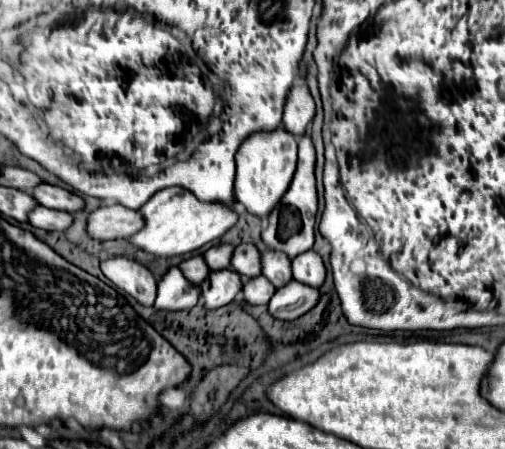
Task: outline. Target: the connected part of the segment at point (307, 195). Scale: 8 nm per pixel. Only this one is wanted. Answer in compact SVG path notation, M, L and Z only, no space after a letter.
M305 132L299 138L299 162L297 162L297 172L289 184L289 190L283 194L281 202L271 210L265 228L261 230L263 242L273 248L285 252L289 258L295 258L307 250L313 248L315 242L315 214L317 214L317 190L315 190L315 148L309 132Z

